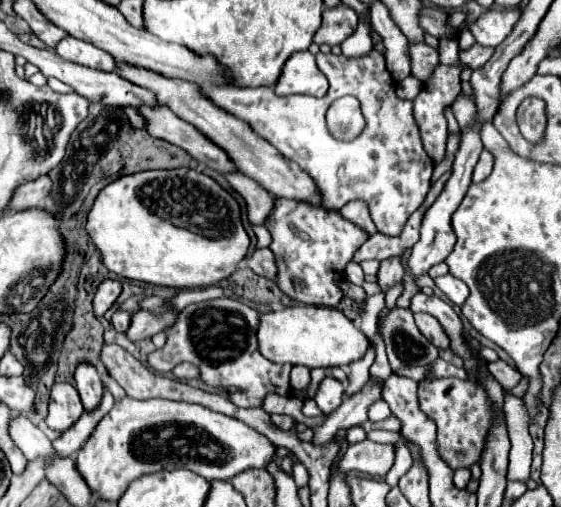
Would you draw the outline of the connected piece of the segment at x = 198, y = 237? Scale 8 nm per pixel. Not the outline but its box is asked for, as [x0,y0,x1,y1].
[85,169,249,287]

